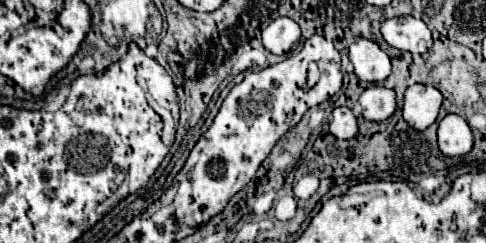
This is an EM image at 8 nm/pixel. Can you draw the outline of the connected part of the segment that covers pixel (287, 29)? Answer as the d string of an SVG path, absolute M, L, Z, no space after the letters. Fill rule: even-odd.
M278 17L262 31L262 45L274 55L286 55L298 45L300 27L288 17Z

